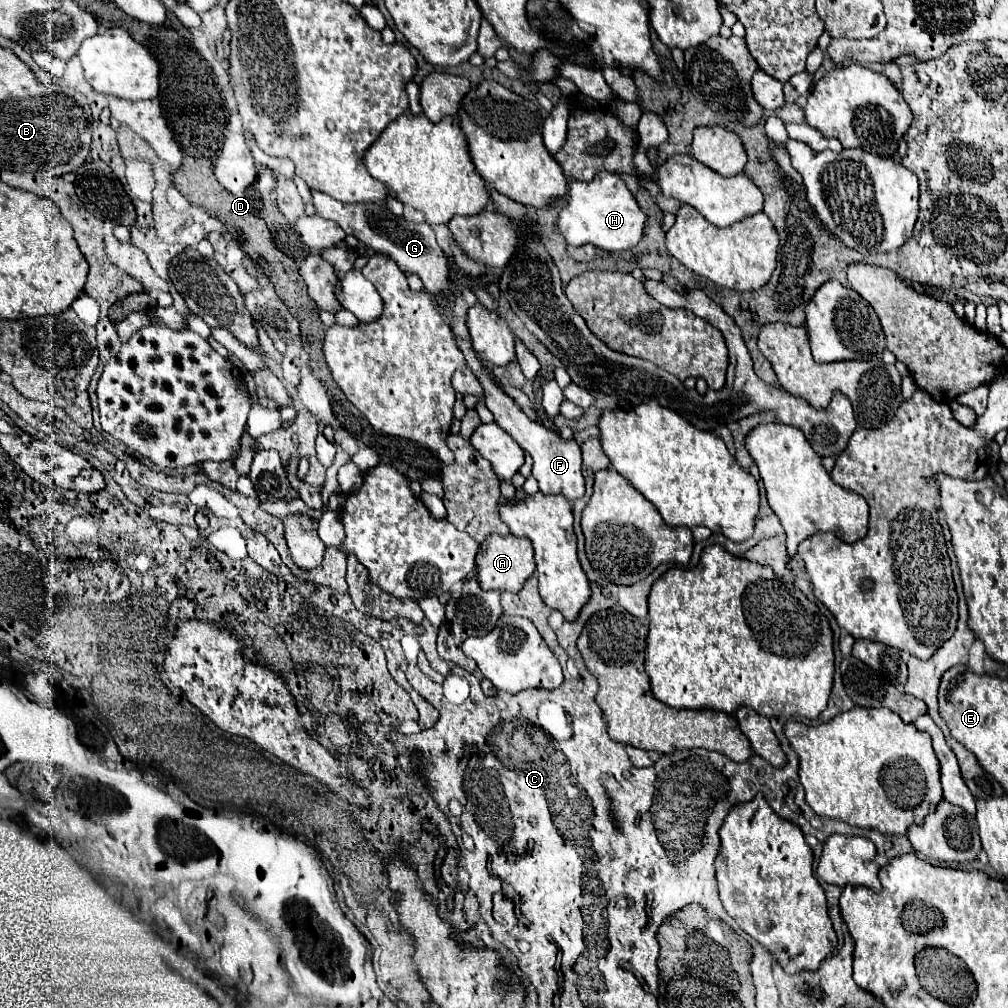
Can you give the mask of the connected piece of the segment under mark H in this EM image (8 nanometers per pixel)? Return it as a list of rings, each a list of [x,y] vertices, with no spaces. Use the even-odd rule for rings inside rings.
[[[601,171],[589,183],[573,181],[567,205],[561,209],[555,225],[571,247],[583,247],[591,243],[609,253],[617,253],[631,249],[641,241],[645,219],[645,213],[639,209],[623,179],[617,173]]]

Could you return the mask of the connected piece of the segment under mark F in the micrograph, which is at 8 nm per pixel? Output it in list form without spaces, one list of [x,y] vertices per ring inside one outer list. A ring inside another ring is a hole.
[[[457,297],[457,307],[453,307],[453,315],[449,315],[449,319],[445,319],[445,321],[453,329],[457,345],[463,351],[467,365],[471,365],[471,371],[475,373],[475,377],[483,385],[485,405],[495,415],[495,423],[501,425],[517,441],[517,445],[533,457],[533,477],[539,483],[539,491],[559,493],[569,501],[583,497],[585,481],[583,481],[583,475],[581,475],[581,449],[579,449],[577,441],[575,439],[561,439],[555,431],[549,431],[547,427],[531,421],[521,411],[521,407],[497,387],[497,383],[487,375],[483,363],[477,359],[477,353],[471,349],[471,339],[469,339],[469,331],[467,331],[467,325],[465,325],[465,317],[467,317],[467,303],[461,297]]]

